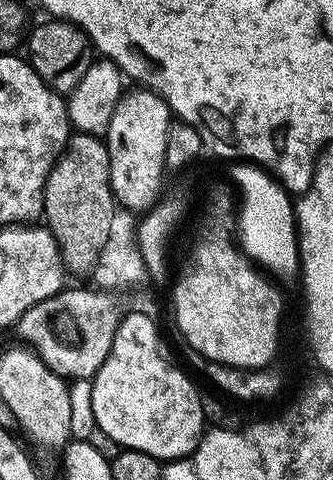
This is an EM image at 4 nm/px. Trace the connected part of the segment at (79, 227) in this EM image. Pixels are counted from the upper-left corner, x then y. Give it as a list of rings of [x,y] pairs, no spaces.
[[[73,132],[57,157],[44,188],[43,220],[54,235],[69,270],[92,267],[105,246],[110,223],[118,209],[112,196],[107,144],[89,133]]]

